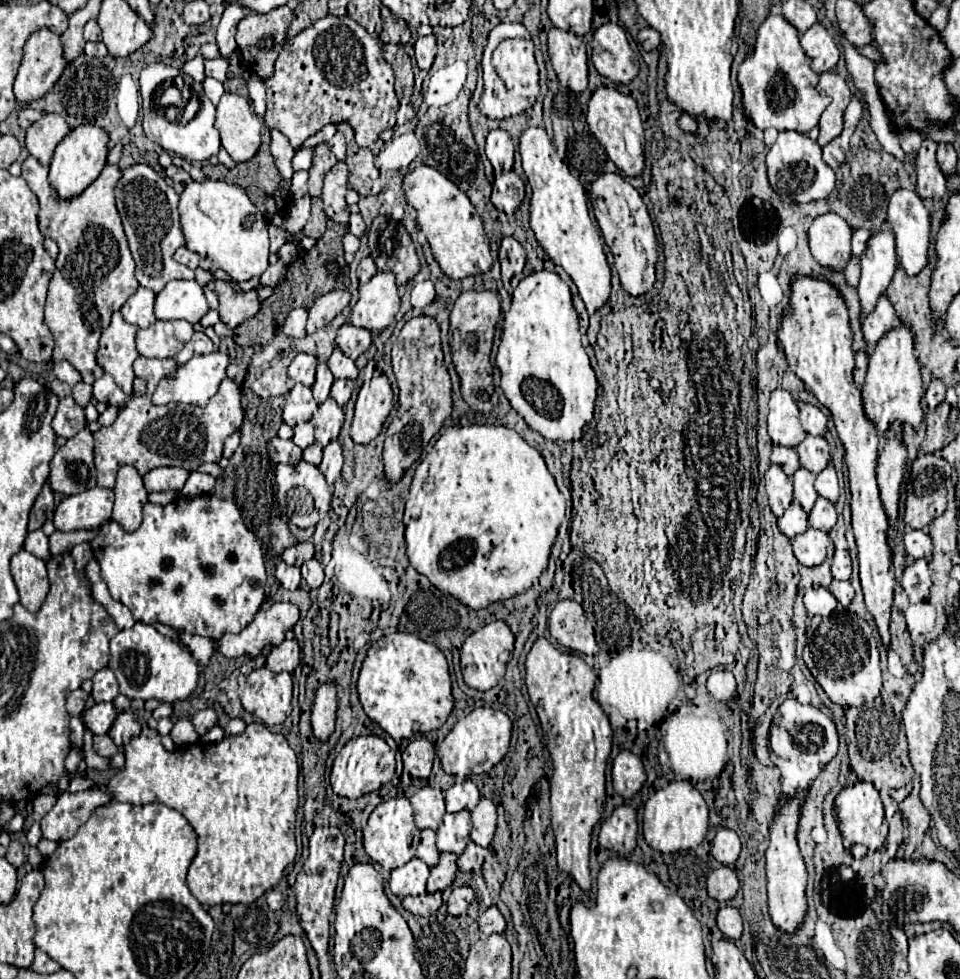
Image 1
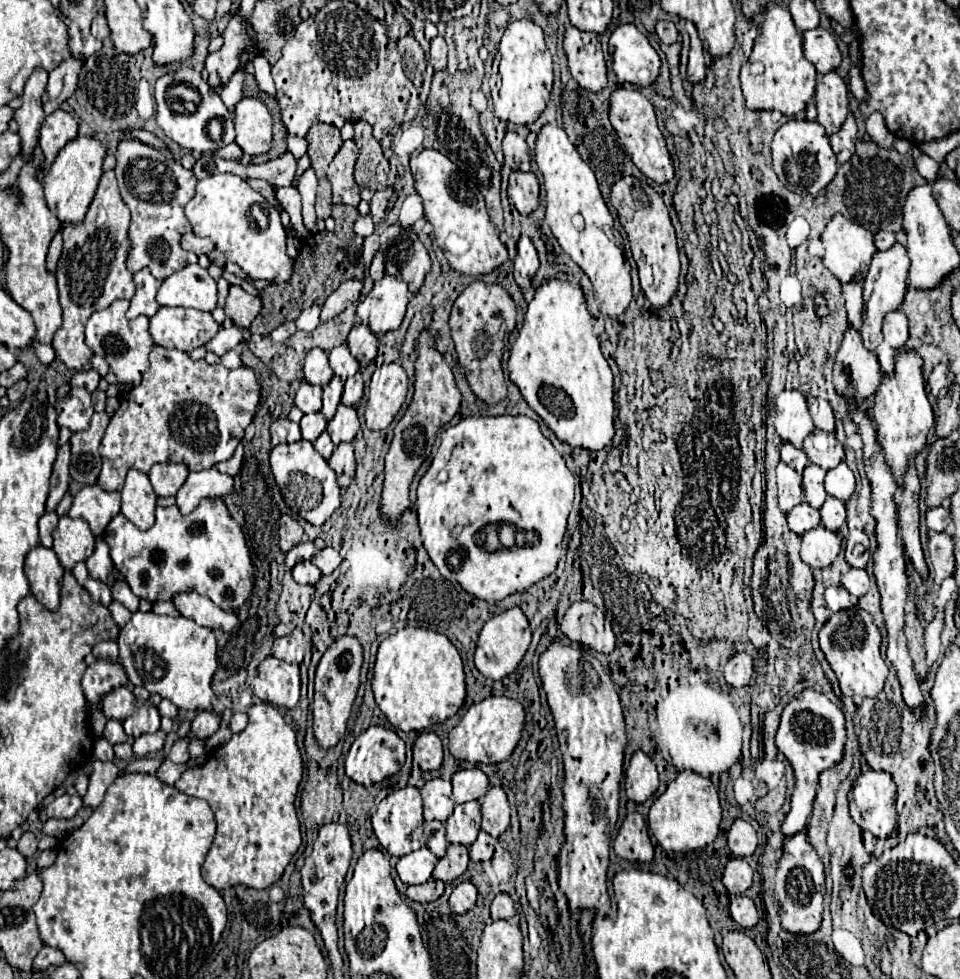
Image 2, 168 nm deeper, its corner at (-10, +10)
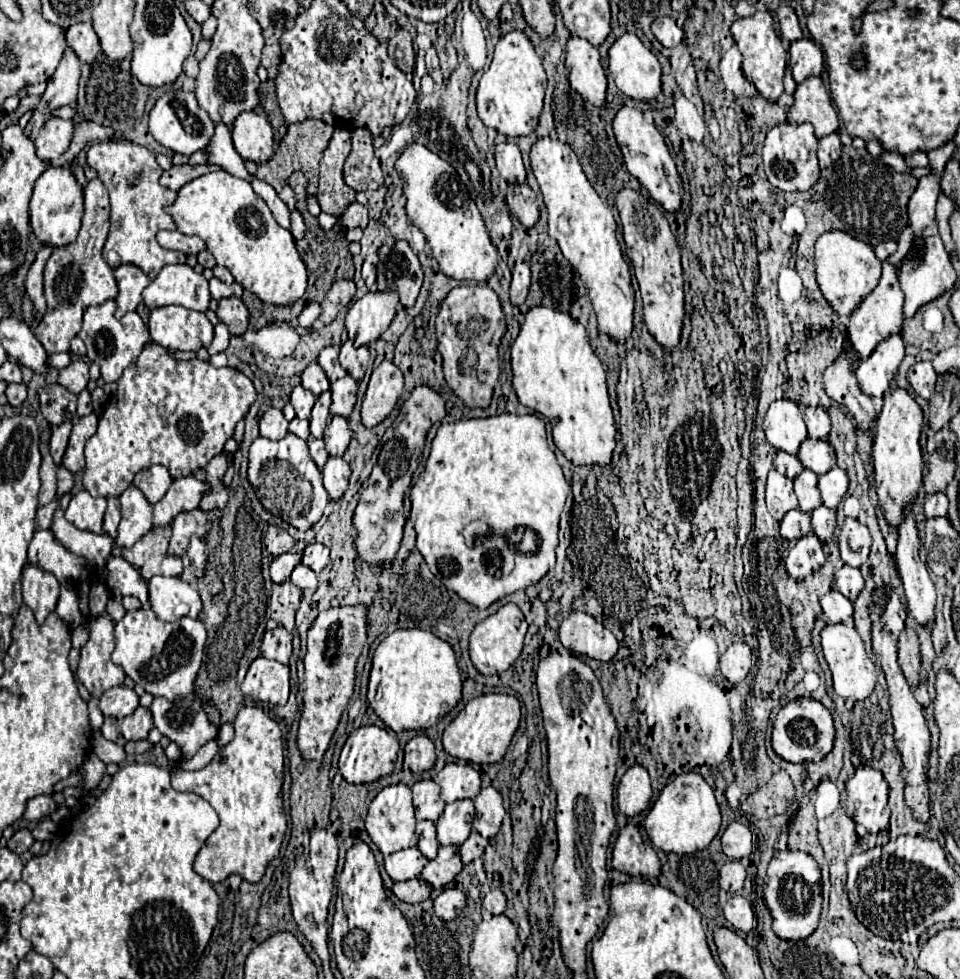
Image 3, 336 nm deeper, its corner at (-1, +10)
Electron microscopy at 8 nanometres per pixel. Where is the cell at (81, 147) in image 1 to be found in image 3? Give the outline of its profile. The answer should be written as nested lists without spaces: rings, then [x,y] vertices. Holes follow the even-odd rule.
[[[68,164],[48,166],[44,174],[36,180],[34,194],[30,200],[30,224],[38,240],[52,248],[74,242],[80,230],[82,214],[84,214],[84,190],[78,184],[70,166]]]

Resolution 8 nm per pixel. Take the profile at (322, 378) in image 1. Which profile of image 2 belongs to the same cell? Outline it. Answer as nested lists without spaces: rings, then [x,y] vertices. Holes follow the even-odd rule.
[[[333,376],[331,382],[327,386],[323,386],[323,416],[327,420],[331,420],[331,416],[335,414],[335,408],[341,402],[341,394],[343,394],[343,382],[339,376]]]

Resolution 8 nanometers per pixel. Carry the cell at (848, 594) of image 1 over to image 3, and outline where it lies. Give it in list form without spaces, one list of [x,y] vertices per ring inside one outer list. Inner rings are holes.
[[[842,566],[840,570],[836,570],[834,574],[834,586],[848,598],[848,600],[856,600],[856,596],[860,594],[860,590],[864,588],[864,580],[858,568],[850,568],[850,566]]]

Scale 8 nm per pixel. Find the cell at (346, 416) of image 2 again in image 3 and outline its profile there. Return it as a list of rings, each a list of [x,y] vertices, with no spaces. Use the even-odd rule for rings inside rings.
[[[332,416],[324,430],[324,442],[330,456],[342,456],[350,444],[352,430],[348,428],[348,420],[344,416]]]

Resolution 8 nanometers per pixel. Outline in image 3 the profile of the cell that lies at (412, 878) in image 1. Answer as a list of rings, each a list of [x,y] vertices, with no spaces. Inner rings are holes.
[[[406,848],[406,850],[394,852],[384,858],[386,872],[394,882],[418,878],[422,868],[426,866],[426,862],[428,862],[428,858],[418,848]]]

